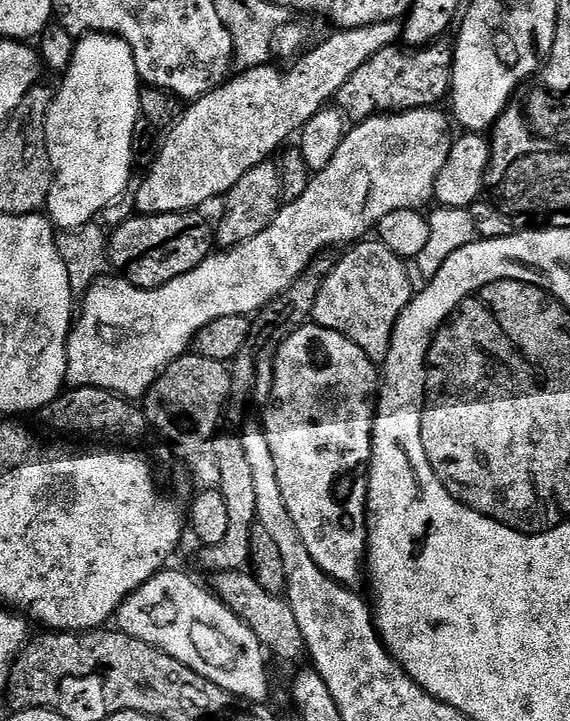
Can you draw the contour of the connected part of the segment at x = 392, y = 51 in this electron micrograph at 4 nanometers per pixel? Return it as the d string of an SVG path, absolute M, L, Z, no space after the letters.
M432 44L421 56L411 56L403 52L400 46L384 48L374 54L356 73L350 77L338 95L339 107L345 113L353 112L356 118L367 118L377 114L403 112L409 108L427 108L439 105L440 99L449 95L452 86L453 49L444 44Z

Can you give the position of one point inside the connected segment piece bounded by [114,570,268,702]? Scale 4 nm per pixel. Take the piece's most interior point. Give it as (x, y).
(170, 612)

